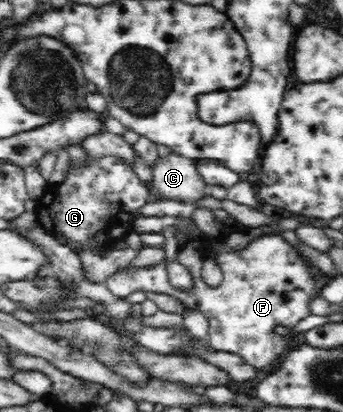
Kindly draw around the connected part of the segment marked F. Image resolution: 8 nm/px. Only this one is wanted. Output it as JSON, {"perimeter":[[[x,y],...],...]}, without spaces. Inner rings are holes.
{"perimeter":[[[221,224],[217,237],[190,237],[184,246],[179,245],[178,261],[193,278],[191,289],[187,291],[174,287],[163,268],[142,273],[127,267],[123,272],[113,275],[106,286],[113,296],[121,299],[135,291],[152,291],[171,296],[181,302],[186,310],[196,310],[207,317],[208,344],[213,349],[238,355],[258,369],[273,366],[290,344],[300,341],[297,334],[281,337],[274,329],[277,325],[292,328],[311,314],[309,303],[314,299],[315,282],[318,281],[316,271],[309,259],[303,258],[294,246],[275,233],[257,235],[241,249],[221,249],[231,233],[233,229]],[[207,259],[216,261],[223,272],[223,282],[217,288],[207,286],[202,279],[202,266]]]}

